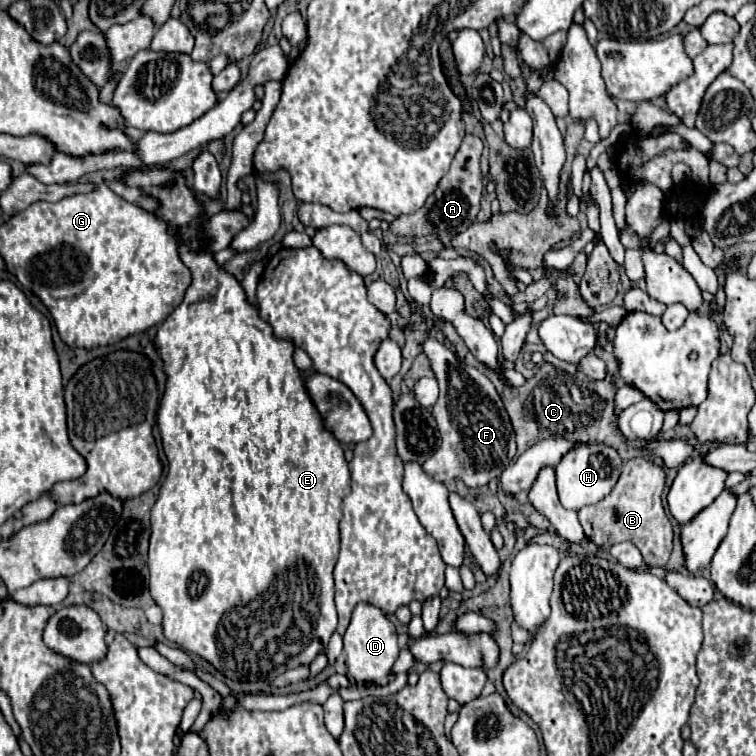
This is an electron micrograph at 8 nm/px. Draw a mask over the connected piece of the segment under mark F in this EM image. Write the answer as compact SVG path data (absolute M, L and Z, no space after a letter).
M427 339L423 343L423 351L429 359L429 365L435 373L435 379L439 383L439 399L433 405L433 417L437 421L437 429L441 433L441 447L437 449L437 453L433 457L429 457L423 463L423 469L429 477L433 477L435 481L453 481L453 479L463 479L463 483L471 489L483 487L487 485L491 479L497 479L503 469L515 459L515 433L511 429L511 421L507 417L507 411L503 407L503 401L497 393L497 389L493 387L493 383L475 367L465 365L457 359L457 355L441 341L437 339Z

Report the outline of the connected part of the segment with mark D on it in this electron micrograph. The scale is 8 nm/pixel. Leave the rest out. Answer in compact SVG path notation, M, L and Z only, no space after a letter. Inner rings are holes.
M361 601L351 617L351 623L343 635L343 653L345 653L345 663L349 667L349 675L353 675L353 679L357 683L365 683L365 681L373 681L377 685L387 685L389 681L393 681L393 675L389 673L393 663L399 657L399 645L397 645L397 631L395 625L387 619L387 615L371 605L369 601Z

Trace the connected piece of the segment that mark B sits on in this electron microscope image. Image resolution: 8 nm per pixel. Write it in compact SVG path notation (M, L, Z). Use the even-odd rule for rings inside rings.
M633 457L623 463L621 477L613 491L595 505L579 509L579 521L587 539L609 551L611 545L631 541L643 555L645 565L663 567L673 551L673 527L661 505L665 487L665 469L647 457ZM609 535L609 537L605 537Z

